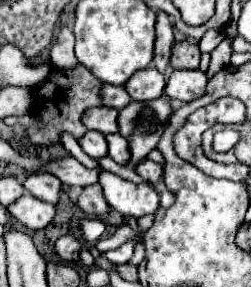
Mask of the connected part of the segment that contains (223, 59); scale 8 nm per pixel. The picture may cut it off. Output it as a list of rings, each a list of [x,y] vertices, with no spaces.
[[[225,36],[224,40],[210,53],[211,60],[206,72],[207,78],[212,78],[222,68],[230,63],[230,56],[232,54],[231,43],[235,37]]]

